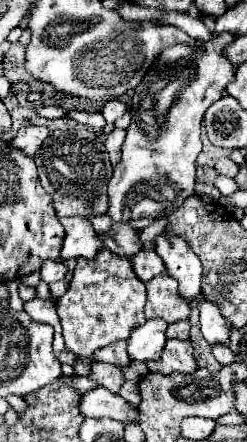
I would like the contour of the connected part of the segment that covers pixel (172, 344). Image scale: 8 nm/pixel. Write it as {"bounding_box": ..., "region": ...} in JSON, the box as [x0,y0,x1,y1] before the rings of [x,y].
{"bounding_box":[147,339,197,375],"region":[[[167,339],[163,355],[155,363],[147,363],[149,371],[157,371],[163,375],[169,373],[195,373],[197,371],[197,361],[193,357],[193,345],[191,341],[181,341],[181,339]]]}

